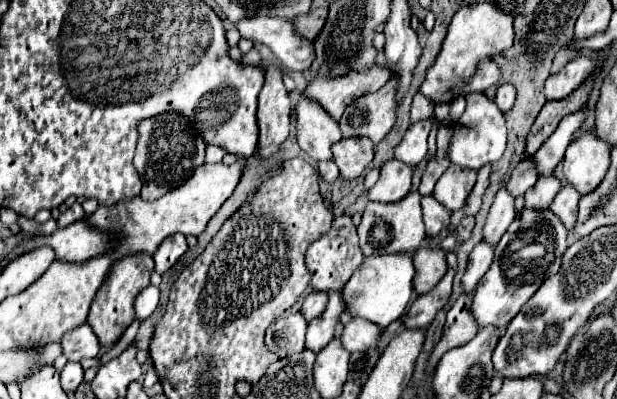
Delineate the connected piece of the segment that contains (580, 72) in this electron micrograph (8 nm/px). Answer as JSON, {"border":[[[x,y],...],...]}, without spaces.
{"border":[[[579,58],[569,62],[561,72],[551,74],[545,82],[545,98],[547,100],[563,100],[567,98],[591,72],[595,70],[595,62],[591,58]]]}

